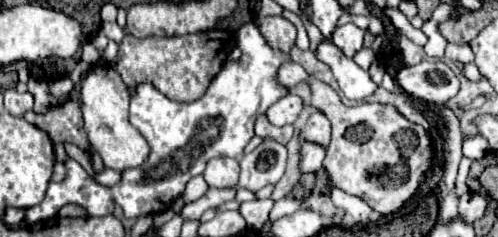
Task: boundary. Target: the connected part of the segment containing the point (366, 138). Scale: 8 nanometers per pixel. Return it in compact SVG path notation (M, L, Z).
M312 75L306 77L306 83L312 91L312 105L324 111L332 123L332 141L324 159L330 185L360 197L380 215L396 213L416 193L422 175L430 169L430 137L390 105L364 103L346 107L328 83Z

